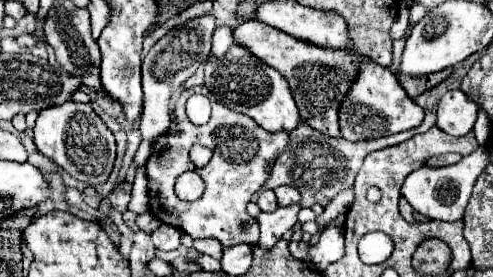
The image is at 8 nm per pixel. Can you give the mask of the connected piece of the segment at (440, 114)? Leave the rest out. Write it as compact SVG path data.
M451 90L445 94L437 108L437 126L444 132L461 137L473 130L477 120L477 108L473 100L467 100L463 92Z

